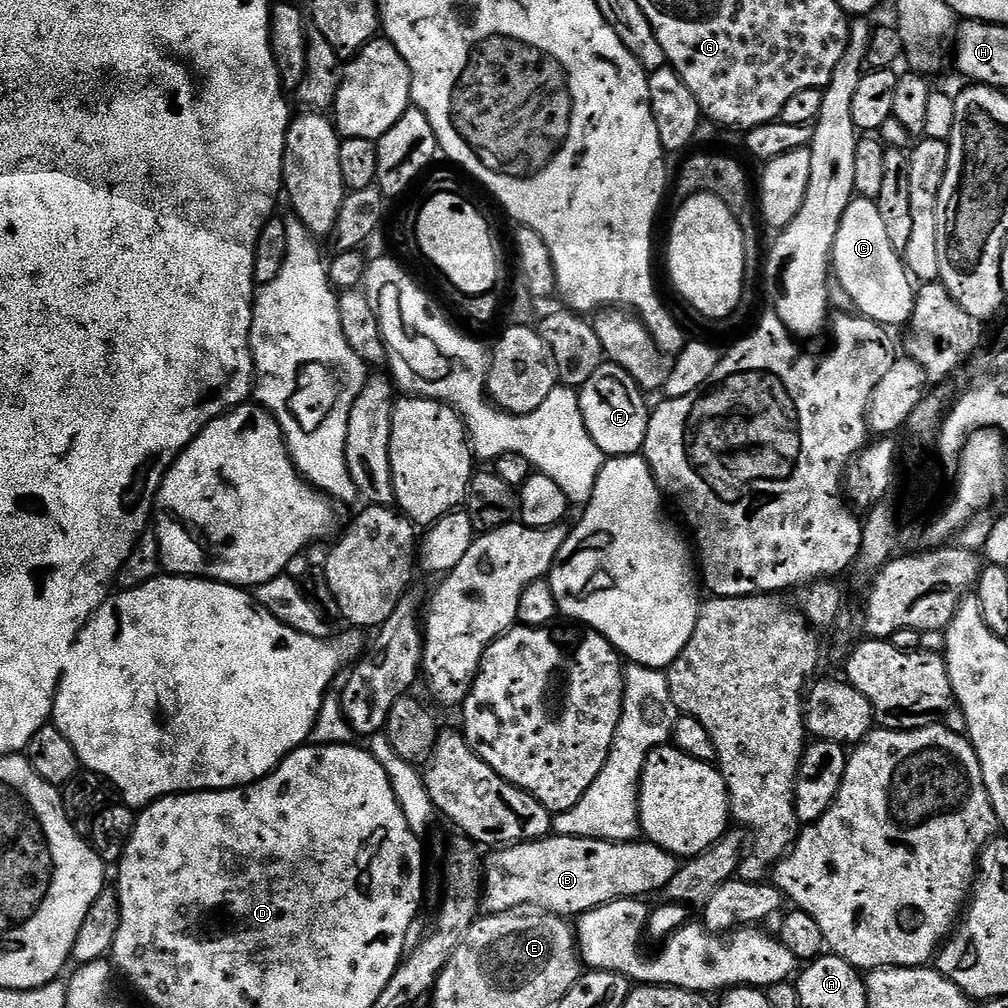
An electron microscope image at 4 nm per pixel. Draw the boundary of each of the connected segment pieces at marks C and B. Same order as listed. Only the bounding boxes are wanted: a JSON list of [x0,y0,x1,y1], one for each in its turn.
[[830,198,916,326],[480,834,681,918]]

